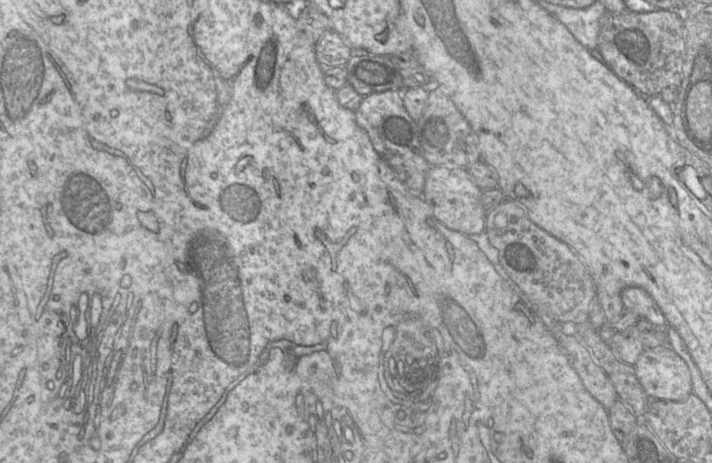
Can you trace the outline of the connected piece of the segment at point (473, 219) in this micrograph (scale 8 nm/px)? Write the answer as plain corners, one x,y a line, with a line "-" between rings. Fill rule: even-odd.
431,166
421,195
433,215
445,226
467,236
485,231
487,211
482,204
482,190
475,185
468,170
461,167

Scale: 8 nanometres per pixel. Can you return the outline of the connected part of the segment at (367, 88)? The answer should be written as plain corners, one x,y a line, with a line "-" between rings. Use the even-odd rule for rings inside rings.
352,49
352,56
345,66
347,84
350,84
362,96
386,90
401,92
404,90
400,71
390,56

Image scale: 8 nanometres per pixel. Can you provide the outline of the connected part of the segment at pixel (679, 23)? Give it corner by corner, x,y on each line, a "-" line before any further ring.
674,10
606,12
601,19
597,49
592,51
598,51
604,63
640,95
660,95
665,88
681,84
686,57
686,28
684,21

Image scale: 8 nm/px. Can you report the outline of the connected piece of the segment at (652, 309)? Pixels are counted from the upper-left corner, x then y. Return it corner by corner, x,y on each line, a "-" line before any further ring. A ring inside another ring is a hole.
628,286
621,291
625,308
656,326
668,327
667,321
652,296
643,288

